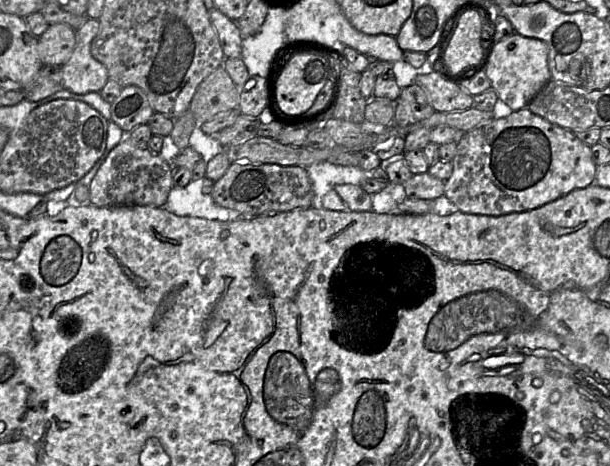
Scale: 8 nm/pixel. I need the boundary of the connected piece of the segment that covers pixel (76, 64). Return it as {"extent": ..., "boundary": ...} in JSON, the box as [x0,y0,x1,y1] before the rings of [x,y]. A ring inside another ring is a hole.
{"extent":[62,19,109,94],"boundary":[[[87,19],[86,23],[76,30],[76,45],[71,58],[62,66],[63,89],[75,94],[100,92],[109,81],[106,67],[91,54],[91,44],[100,30],[99,20]]]}

